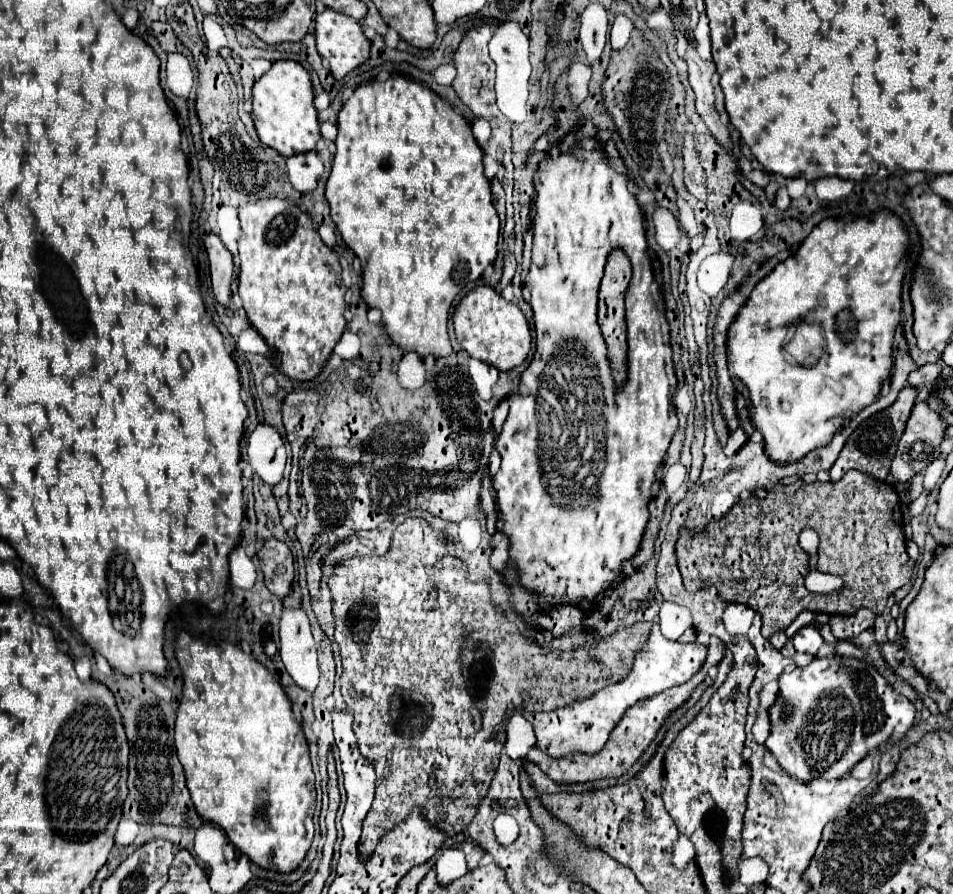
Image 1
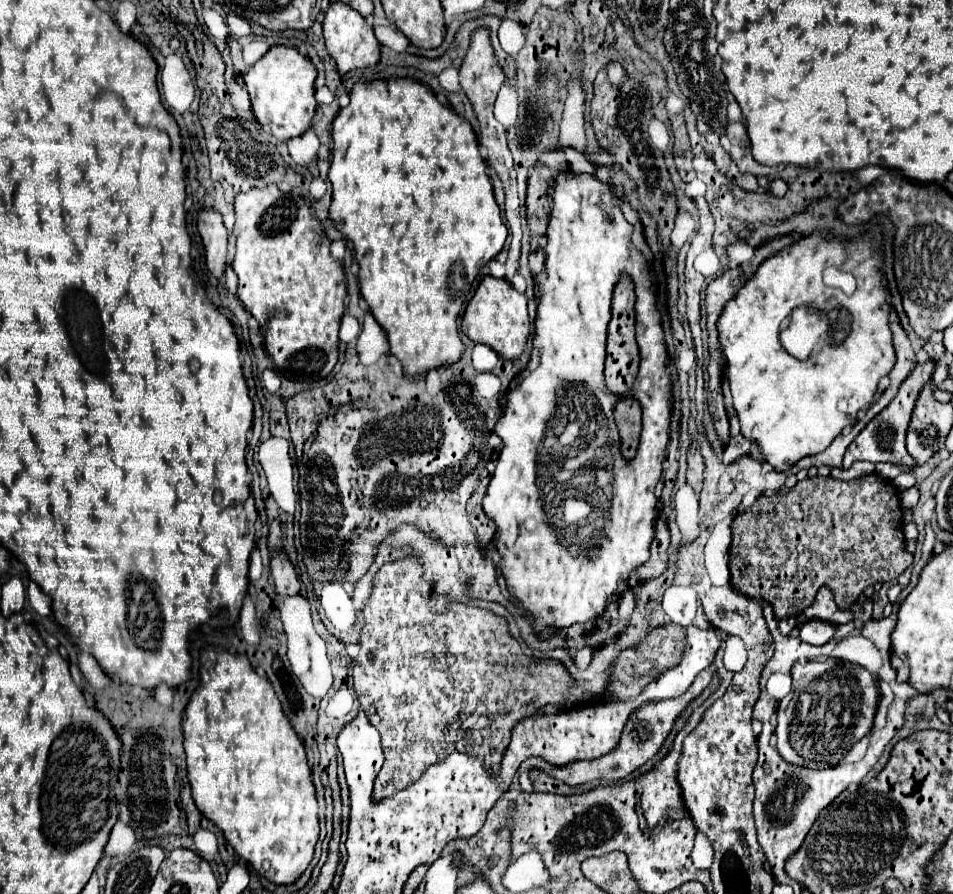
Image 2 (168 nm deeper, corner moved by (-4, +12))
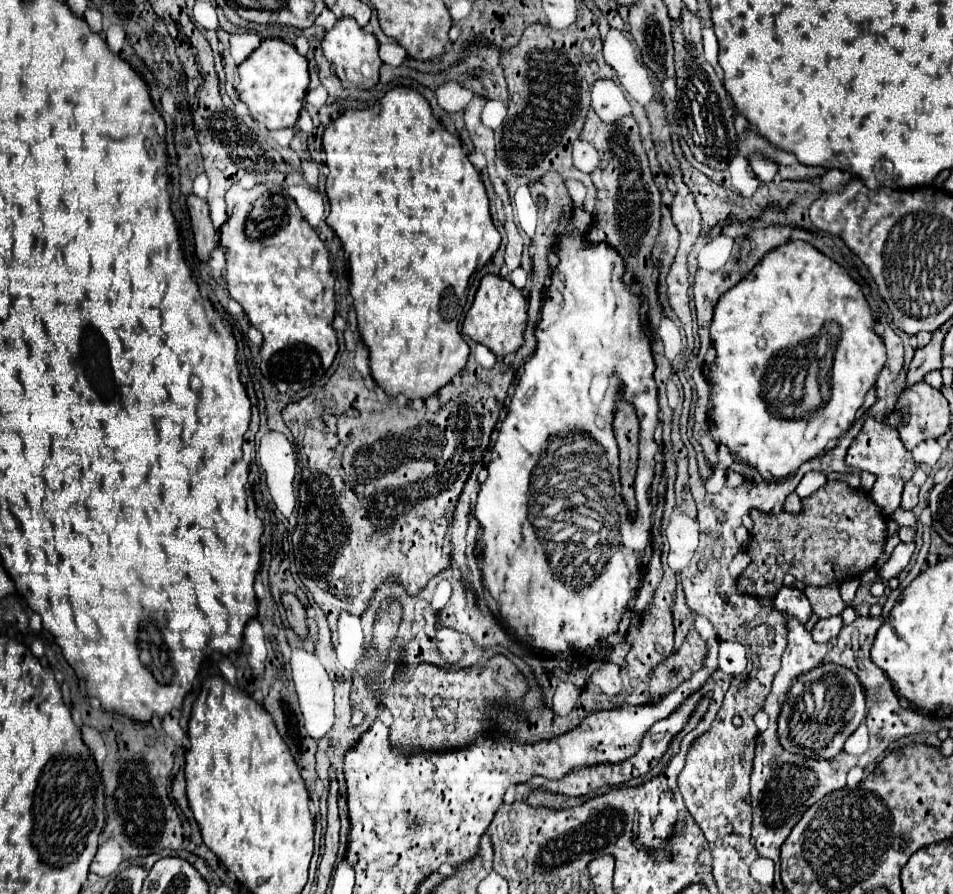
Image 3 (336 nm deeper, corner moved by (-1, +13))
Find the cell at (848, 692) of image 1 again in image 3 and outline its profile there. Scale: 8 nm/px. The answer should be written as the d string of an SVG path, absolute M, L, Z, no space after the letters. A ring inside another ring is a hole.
M821 664L815 670L793 680L785 706L779 714L781 746L793 754L833 758L843 750L845 740L865 718L865 690L849 668Z

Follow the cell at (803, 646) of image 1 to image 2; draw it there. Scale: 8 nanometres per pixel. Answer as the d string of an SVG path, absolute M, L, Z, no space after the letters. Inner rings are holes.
M810 619L800 627L800 639L812 645L824 645L832 639L832 635L834 635L834 625L830 621Z

